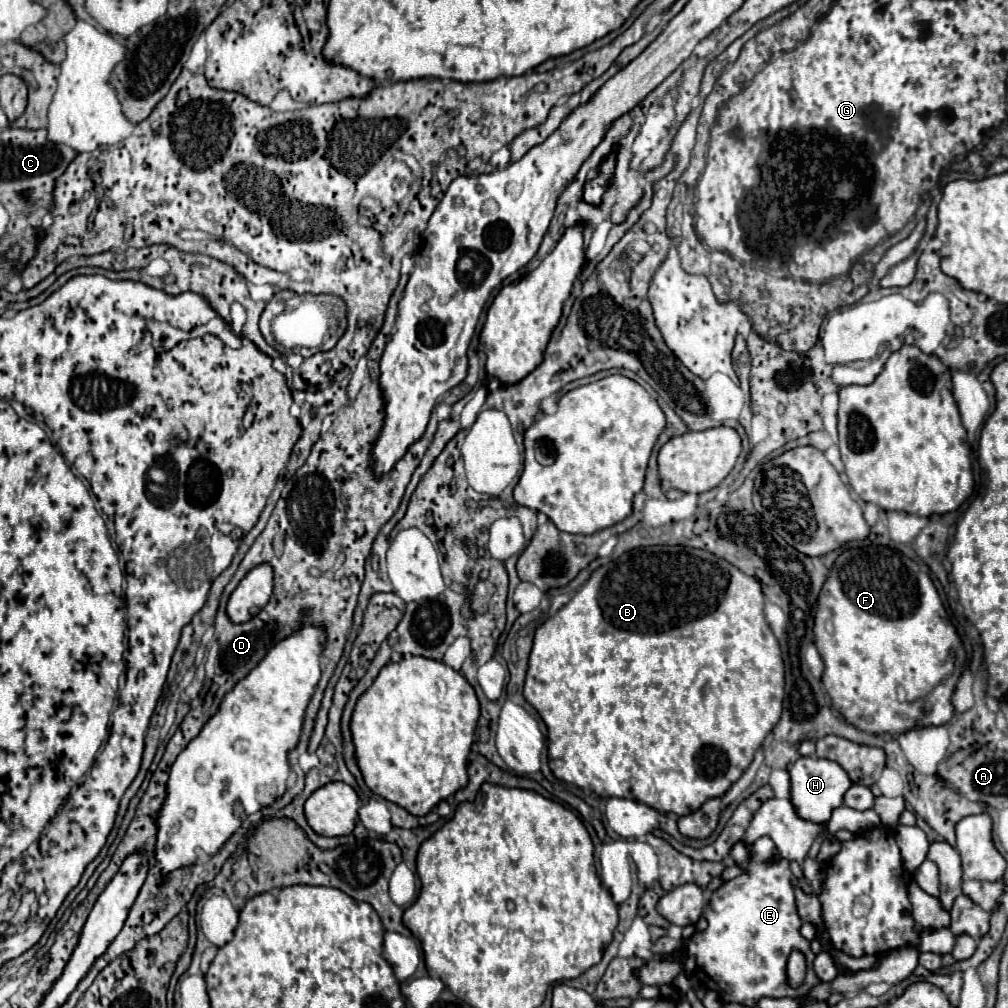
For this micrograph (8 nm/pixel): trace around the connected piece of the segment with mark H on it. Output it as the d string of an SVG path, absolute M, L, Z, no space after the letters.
M816 756L798 758L792 764L792 768L788 768L788 772L792 780L790 800L794 804L794 810L802 820L808 820L814 824L828 822L832 812L844 804L844 794L852 786L852 780L844 772L844 768L840 768L840 764L832 764L830 760L820 760Z

